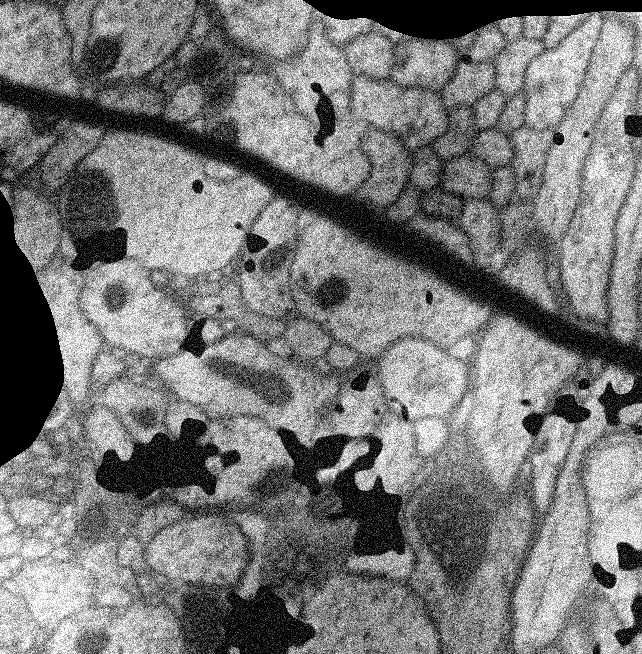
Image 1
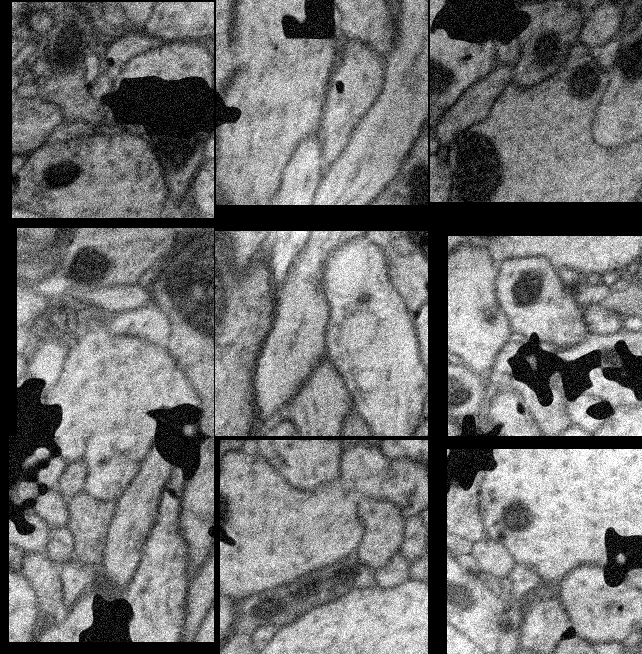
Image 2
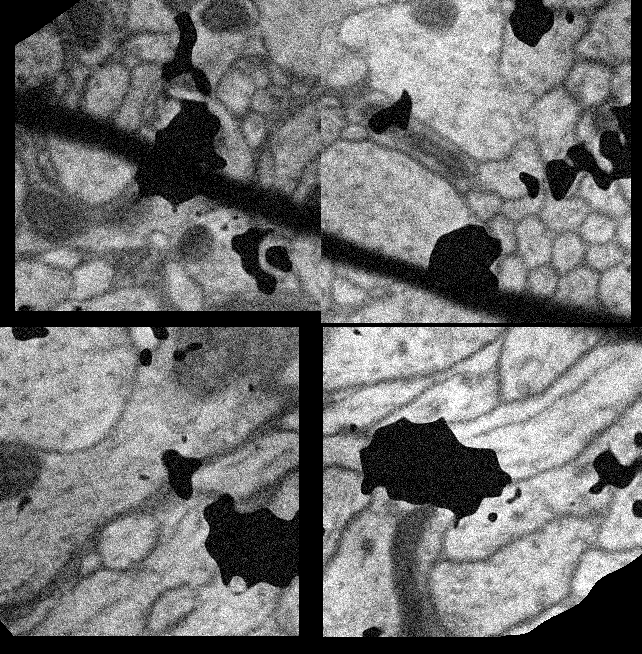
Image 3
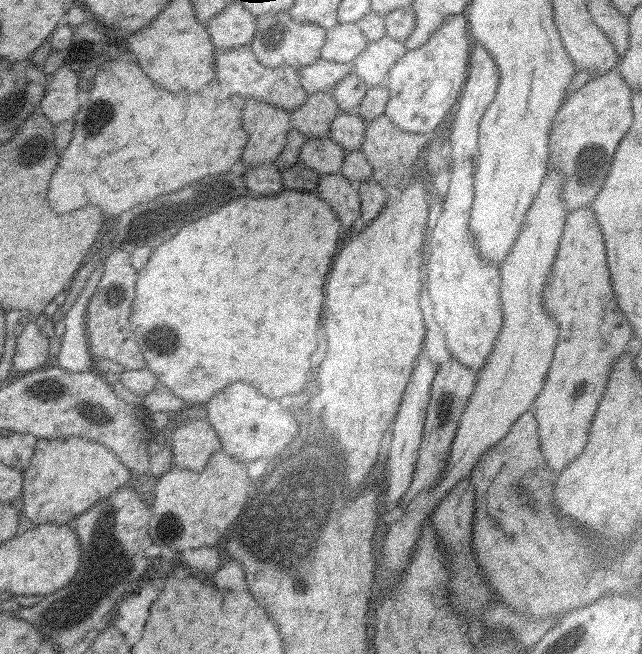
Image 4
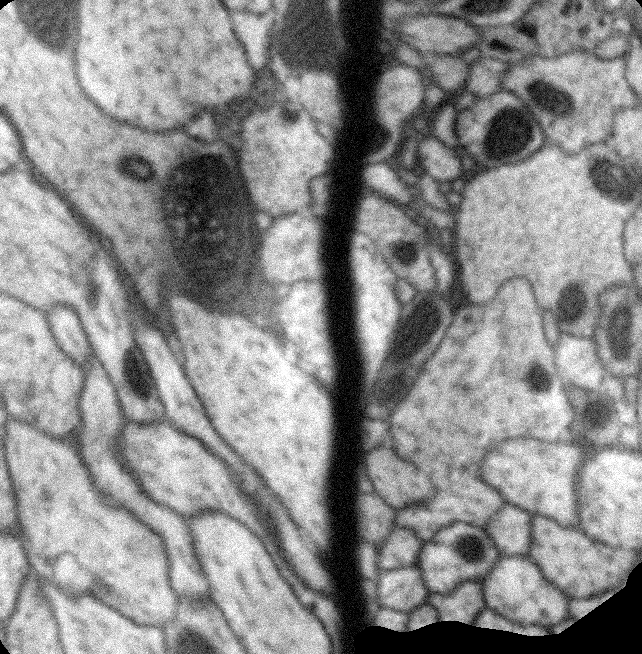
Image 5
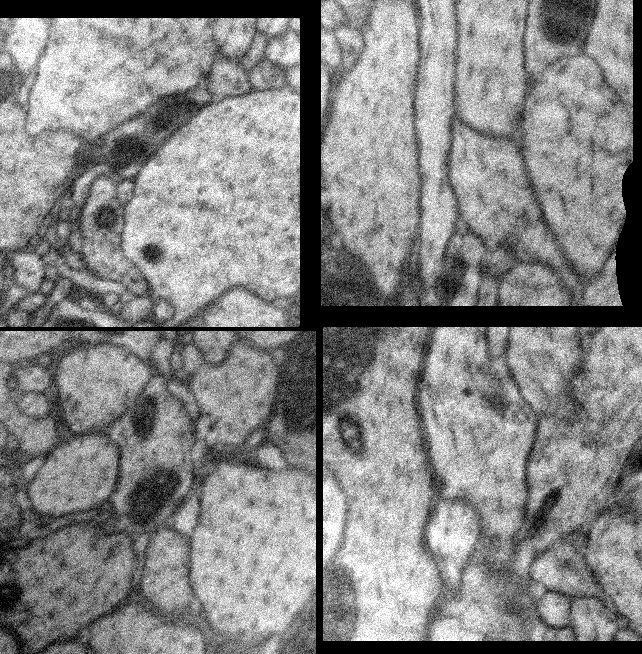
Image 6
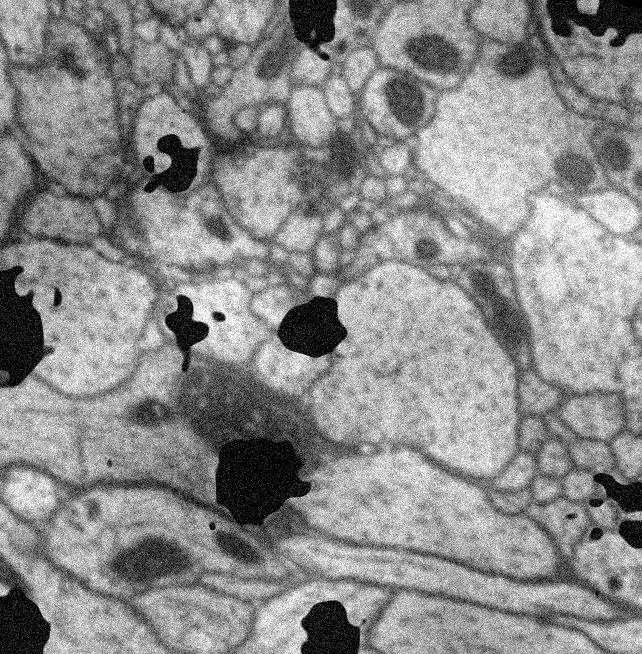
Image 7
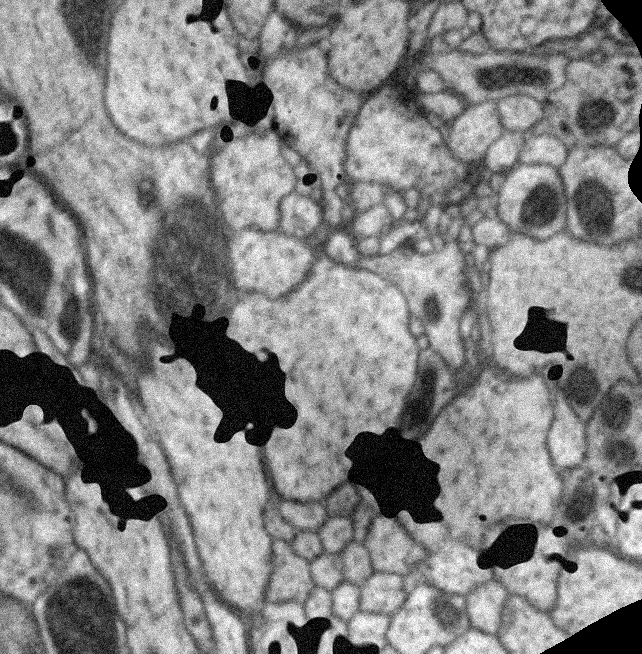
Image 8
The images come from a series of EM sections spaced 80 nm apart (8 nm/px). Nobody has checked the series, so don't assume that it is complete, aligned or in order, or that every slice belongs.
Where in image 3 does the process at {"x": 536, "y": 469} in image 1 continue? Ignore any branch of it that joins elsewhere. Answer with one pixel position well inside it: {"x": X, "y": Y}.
{"x": 364, "y": 409}

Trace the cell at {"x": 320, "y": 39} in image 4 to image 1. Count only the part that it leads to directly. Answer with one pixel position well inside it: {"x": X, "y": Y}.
{"x": 417, "y": 63}

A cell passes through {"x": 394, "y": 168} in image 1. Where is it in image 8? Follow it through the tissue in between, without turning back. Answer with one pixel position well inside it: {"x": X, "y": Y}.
{"x": 392, "y": 551}

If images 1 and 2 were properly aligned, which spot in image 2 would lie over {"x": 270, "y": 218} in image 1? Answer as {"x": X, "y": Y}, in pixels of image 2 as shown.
{"x": 233, "y": 650}

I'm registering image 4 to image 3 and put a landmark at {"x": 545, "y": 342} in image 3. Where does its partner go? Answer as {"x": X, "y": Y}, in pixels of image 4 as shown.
{"x": 464, "y": 296}

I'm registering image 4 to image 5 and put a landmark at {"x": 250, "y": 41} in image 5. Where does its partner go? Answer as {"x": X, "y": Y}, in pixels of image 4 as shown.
{"x": 141, "y": 604}

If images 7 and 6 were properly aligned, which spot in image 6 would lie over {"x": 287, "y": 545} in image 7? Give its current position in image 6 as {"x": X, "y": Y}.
{"x": 436, "y": 248}

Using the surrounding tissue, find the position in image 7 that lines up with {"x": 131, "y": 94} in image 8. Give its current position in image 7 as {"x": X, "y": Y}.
{"x": 82, "y": 370}

